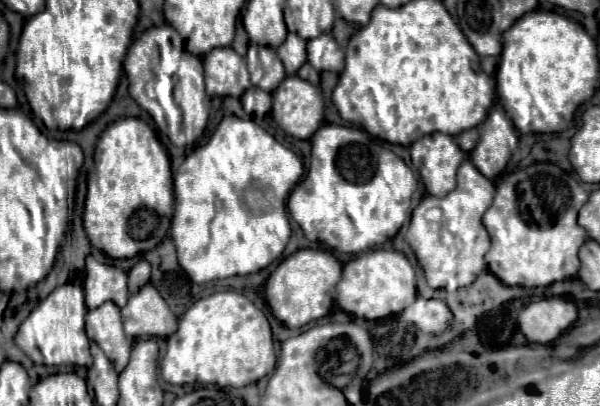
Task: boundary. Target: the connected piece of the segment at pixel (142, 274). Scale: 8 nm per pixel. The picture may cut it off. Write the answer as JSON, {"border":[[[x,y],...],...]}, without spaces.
{"border":[[[141,259],[131,271],[129,271],[129,291],[137,293],[143,285],[147,285],[151,279],[151,265],[149,261]]]}

